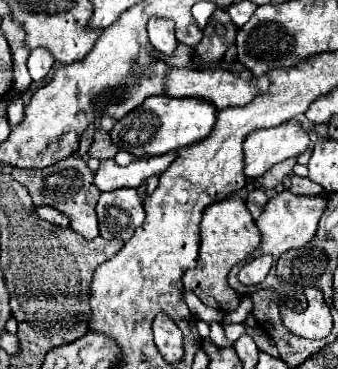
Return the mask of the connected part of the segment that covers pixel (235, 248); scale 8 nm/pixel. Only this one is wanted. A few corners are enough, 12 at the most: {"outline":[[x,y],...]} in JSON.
{"outline":[[242,198],[208,206],[200,258],[182,284],[230,312],[240,296],[230,268],[260,244]]}

